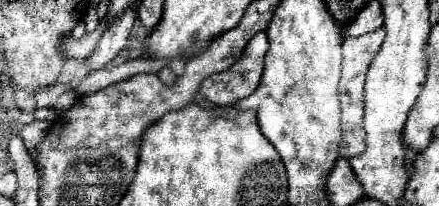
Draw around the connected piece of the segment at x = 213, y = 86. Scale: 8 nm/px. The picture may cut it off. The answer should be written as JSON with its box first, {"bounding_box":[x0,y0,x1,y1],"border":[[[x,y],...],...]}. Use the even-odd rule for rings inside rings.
{"bounding_box":[200,32,268,106],"border":[[[258,32],[246,44],[242,56],[228,70],[216,72],[202,82],[200,94],[216,106],[228,106],[240,98],[250,96],[260,84],[266,50],[268,36],[264,32]]]}

